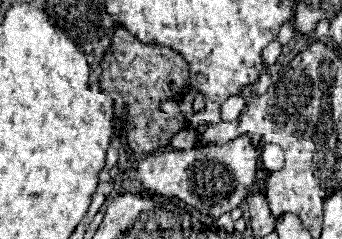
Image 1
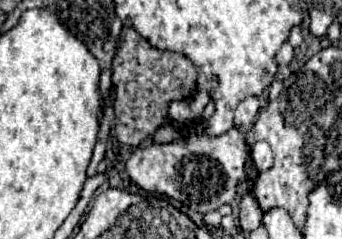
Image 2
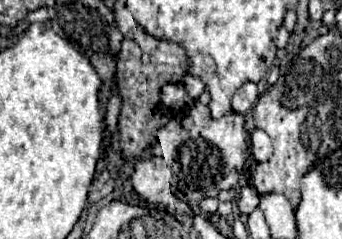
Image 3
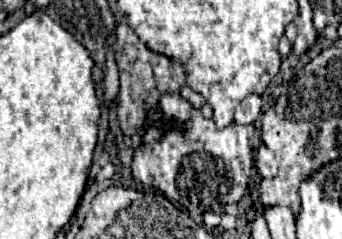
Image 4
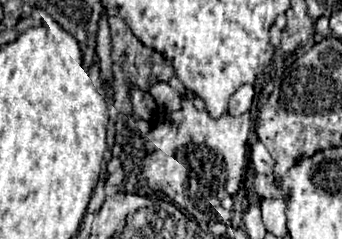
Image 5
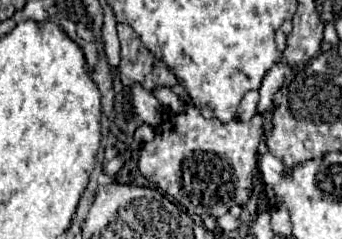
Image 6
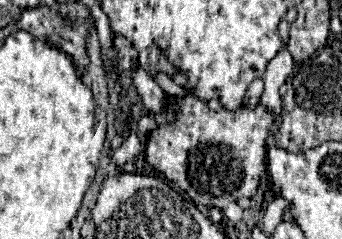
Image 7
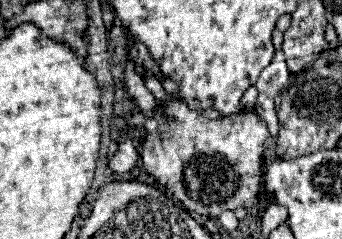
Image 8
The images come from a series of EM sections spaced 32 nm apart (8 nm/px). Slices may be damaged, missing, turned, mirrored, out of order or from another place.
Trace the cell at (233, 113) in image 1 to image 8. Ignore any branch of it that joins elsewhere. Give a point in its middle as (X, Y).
(249, 101)

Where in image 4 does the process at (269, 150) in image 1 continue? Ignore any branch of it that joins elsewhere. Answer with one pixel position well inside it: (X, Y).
(265, 159)

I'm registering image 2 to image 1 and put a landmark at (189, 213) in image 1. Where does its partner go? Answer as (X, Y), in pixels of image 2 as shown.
(177, 209)

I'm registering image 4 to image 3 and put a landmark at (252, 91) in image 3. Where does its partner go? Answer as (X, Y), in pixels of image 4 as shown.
(255, 105)

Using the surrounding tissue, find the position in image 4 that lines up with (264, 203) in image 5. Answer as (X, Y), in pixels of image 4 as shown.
(271, 211)

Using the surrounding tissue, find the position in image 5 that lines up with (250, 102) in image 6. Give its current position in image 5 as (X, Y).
(243, 94)

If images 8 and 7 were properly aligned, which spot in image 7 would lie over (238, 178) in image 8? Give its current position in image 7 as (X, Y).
(243, 169)

